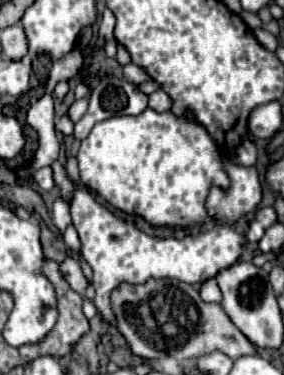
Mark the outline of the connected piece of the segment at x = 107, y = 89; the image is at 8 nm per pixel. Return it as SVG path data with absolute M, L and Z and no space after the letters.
M102 76L92 92L88 112L74 126L74 138L84 140L92 126L112 116L138 116L148 108L148 96L130 82L114 76Z

